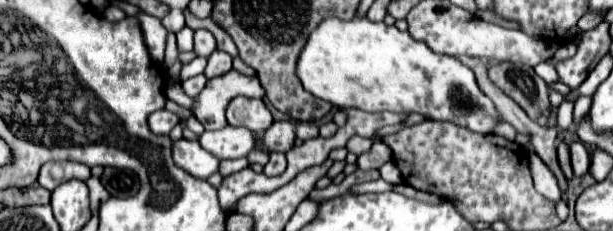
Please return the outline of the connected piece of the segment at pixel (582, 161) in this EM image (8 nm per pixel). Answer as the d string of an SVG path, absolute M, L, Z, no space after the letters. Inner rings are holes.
M574 142L574 144L570 144L570 154L572 154L574 174L576 176L584 176L588 172L588 166L590 166L590 154L588 154L588 150L584 148L582 142Z

